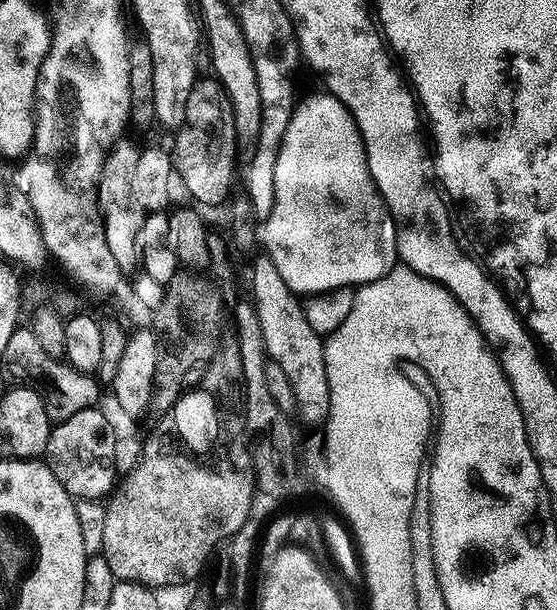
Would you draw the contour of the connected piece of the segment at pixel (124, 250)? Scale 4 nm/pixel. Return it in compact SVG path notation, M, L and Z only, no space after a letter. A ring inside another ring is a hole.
M127 140L120 141L111 147L105 164L103 175L97 184L99 191L99 213L103 215L105 240L109 244L109 252L113 260L117 260L120 275L134 275L140 269L139 233L145 214L135 204L133 196L133 172L137 169L137 156L140 147L130 146Z

